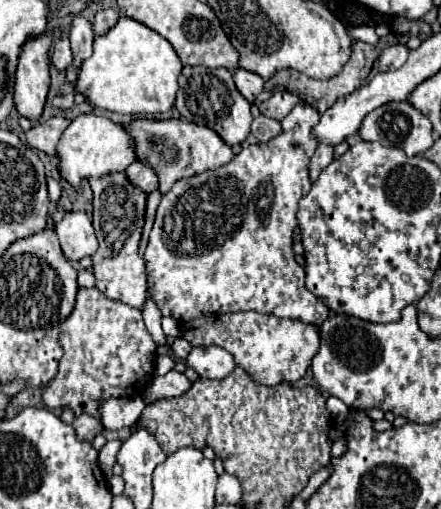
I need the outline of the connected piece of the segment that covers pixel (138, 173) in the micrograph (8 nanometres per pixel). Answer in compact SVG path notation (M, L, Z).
M134 161L132 165L126 167L124 173L126 173L126 177L130 177L130 183L136 189L142 189L144 193L152 193L158 189L158 177L146 163Z

